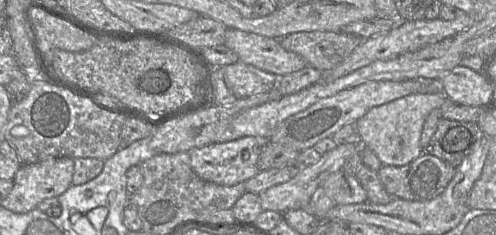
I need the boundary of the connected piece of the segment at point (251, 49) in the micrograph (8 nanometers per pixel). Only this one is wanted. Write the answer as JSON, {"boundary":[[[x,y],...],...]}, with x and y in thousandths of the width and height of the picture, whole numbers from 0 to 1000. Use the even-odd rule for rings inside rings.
{"boundary":[[[458,123],[452,191],[480,234],[482,260],[563,332],[615,289],[619,264],[575,213],[567,174],[480,123]]]}

